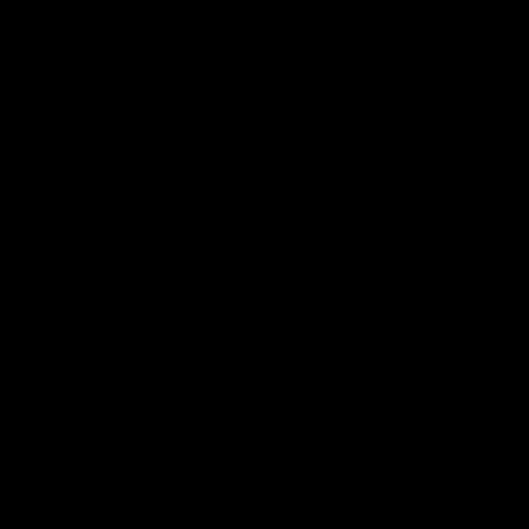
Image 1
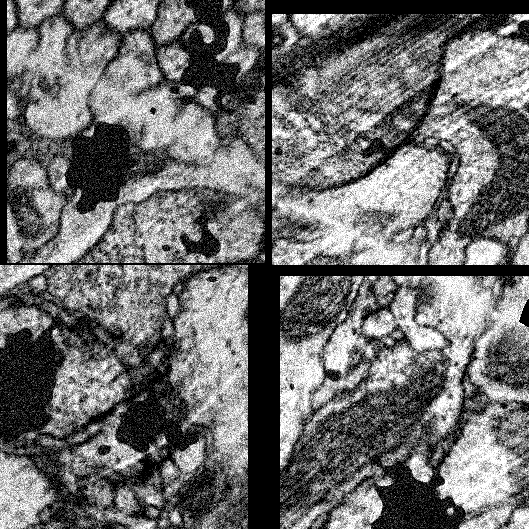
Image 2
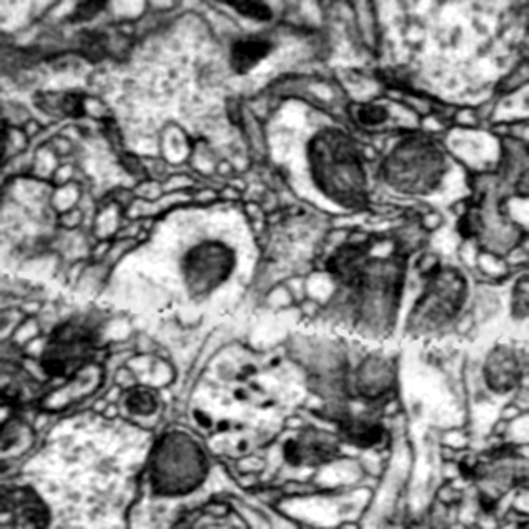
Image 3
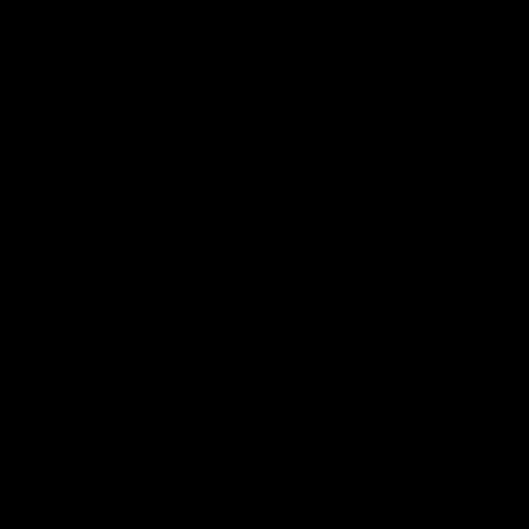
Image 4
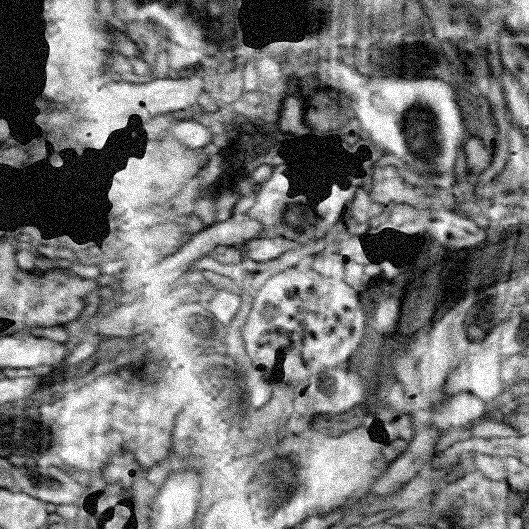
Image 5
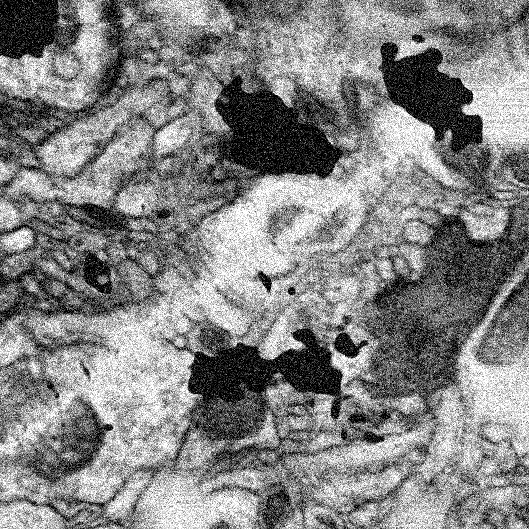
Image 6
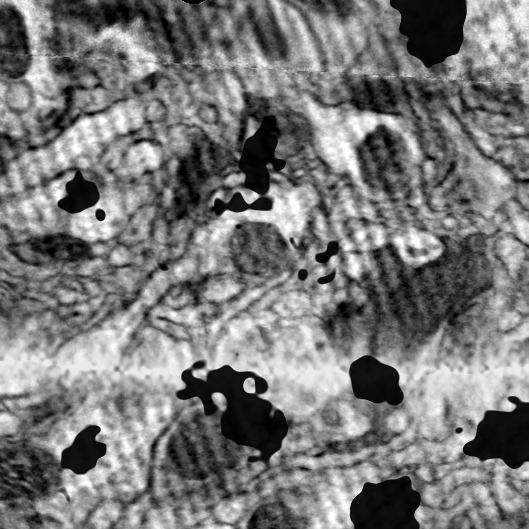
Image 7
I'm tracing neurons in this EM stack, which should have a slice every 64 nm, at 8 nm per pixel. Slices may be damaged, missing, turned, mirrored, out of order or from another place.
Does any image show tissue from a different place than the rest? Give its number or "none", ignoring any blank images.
2

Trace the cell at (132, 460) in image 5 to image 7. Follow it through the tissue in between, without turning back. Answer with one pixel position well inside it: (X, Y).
(106, 514)

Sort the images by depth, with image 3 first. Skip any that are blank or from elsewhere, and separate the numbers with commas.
3, 6, 7, 5

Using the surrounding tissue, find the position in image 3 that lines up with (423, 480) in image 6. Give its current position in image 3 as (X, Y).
(391, 494)

